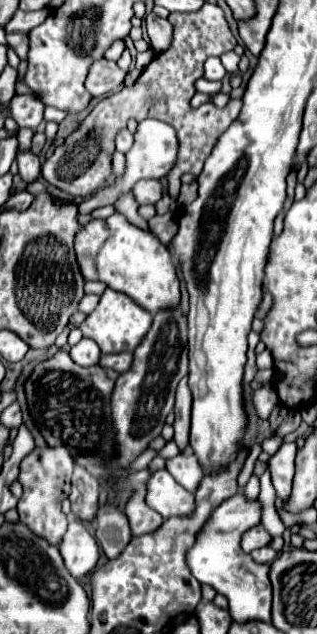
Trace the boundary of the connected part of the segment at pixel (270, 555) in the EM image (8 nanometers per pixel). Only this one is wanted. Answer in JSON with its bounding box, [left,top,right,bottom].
[250,546,276,562]

